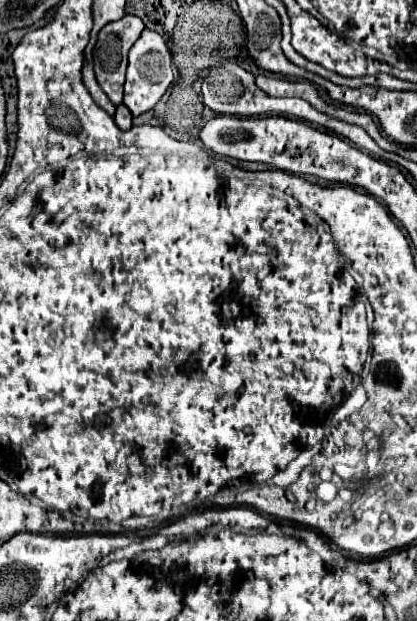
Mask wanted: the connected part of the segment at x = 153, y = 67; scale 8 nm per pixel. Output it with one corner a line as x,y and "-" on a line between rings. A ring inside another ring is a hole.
144,30
142,36
136,40
136,44
130,48
128,54
128,72
126,72
126,82
124,82
124,104
130,108
134,116
154,108
154,104
162,98
166,88
174,82
172,74
172,56
170,50
164,42
164,38
154,32
154,30

